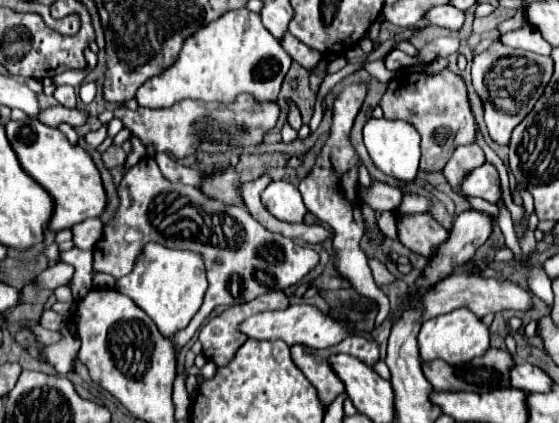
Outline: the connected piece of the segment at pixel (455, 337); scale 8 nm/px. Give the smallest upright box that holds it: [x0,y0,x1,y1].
[417,309,489,365]

